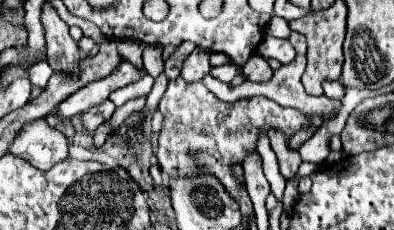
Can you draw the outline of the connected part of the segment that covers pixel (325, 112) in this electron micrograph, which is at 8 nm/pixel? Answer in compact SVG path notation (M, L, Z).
M298 55L292 63L286 63L286 65L282 65L278 71L274 71L274 77L272 77L268 83L246 81L246 83L242 83L242 85L232 87L230 83L224 83L224 81L212 77L210 73L202 79L202 83L204 83L216 97L220 97L222 101L228 101L228 103L238 101L238 99L248 99L248 97L254 97L254 95L262 95L262 97L268 97L268 99L276 101L278 105L294 107L294 109L298 109L298 111L302 111L302 113L306 113L306 115L318 113L318 117L322 117L322 119L330 119L332 115L338 115L338 111L340 111L340 101L336 101L336 99L332 101L332 99L328 99L328 97L312 97L312 95L308 95L308 93L302 89L300 77L302 77L302 73L304 73L304 67L306 67L306 59L304 59L302 55Z

